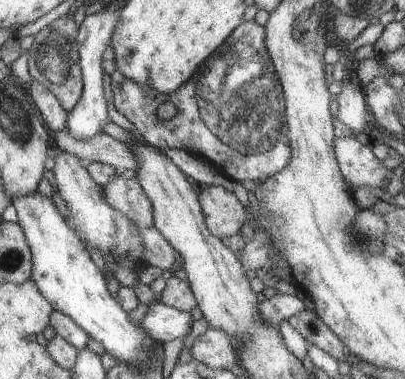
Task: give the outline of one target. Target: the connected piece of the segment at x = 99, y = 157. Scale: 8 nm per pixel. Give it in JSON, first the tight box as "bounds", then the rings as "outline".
{"bounds":[54,127,138,172],"outline":[[[68,127],[54,133],[56,148],[72,153],[87,162],[102,162],[114,166],[119,172],[125,169],[138,171],[138,160],[127,143],[112,138],[105,132],[90,139],[74,139]]]}

